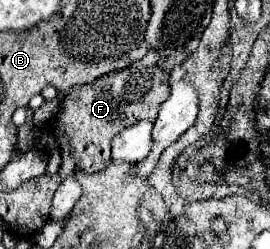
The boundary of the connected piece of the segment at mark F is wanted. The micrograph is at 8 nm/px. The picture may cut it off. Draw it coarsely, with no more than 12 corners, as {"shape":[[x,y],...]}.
{"shape":[[136,65],[72,89],[44,129],[98,173],[126,127],[154,121],[168,73]]}

